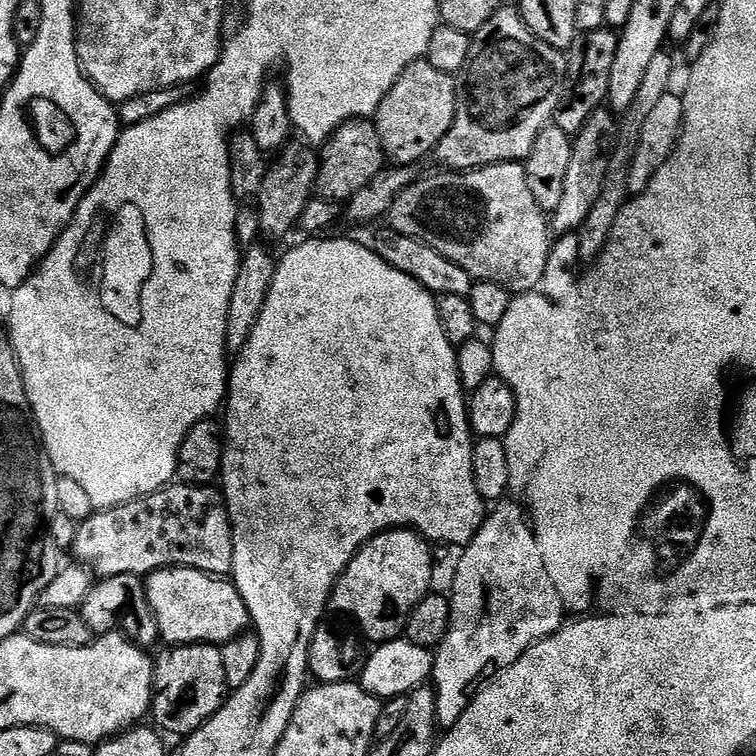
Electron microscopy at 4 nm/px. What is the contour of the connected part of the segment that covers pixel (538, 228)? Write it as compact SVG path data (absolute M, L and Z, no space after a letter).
M509 162L474 168L471 172L441 171L441 176L417 179L397 196L386 220L391 231L426 242L450 262L462 266L473 281L489 280L513 294L535 292L541 287L548 255L554 243L549 217L538 206L528 185L528 169L523 163Z

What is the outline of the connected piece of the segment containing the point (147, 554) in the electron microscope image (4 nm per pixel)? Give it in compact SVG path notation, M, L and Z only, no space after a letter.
M173 482L167 488L159 488L154 494L114 506L93 511L90 518L79 521L74 534L71 555L81 565L87 566L97 577L130 574L147 578L160 568L193 568L205 572L207 576L228 578L232 575L234 562L234 542L232 523L228 513L228 501L216 486L197 486Z

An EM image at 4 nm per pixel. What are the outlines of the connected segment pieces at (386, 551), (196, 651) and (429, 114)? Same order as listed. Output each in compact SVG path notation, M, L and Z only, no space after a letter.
M397 528L390 532L382 532L379 536L369 540L357 552L348 569L337 580L332 590L331 607L353 616L360 623L360 628L373 642L395 640L405 635L408 619L413 610L422 602L424 596L429 595L432 584L432 552L429 541L425 540L419 532L406 528Z
M182 644L169 647L167 651L154 664L150 716L156 719L154 724L157 729L187 738L228 699L230 689L226 682L226 665L222 662L220 648L215 644Z
M427 59L414 61L396 79L374 117L384 155L393 165L416 166L423 156L431 157L435 153L438 142L442 142L456 117L458 88L456 92L452 80L455 80L453 73L434 70Z

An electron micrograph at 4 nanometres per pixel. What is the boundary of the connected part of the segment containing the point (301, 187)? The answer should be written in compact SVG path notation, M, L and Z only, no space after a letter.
M304 142L296 143L289 143L271 161L258 197L260 231L265 237L269 236L272 240L282 239L292 227L295 229L299 225L300 216L316 192L316 179L318 178L321 157L315 147Z

